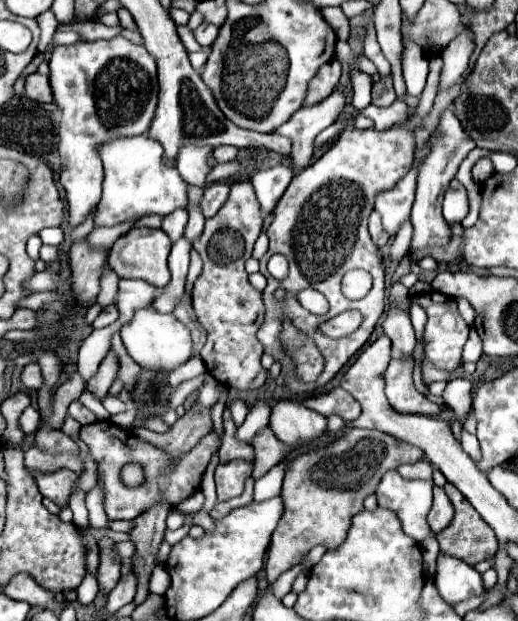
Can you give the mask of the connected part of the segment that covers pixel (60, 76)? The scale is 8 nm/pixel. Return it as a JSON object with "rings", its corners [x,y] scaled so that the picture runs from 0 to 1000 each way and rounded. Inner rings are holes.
{"rings":[[[220,60],[212,66],[181,66],[181,69],[151,66],[143,72],[108,76],[100,82],[97,140],[100,140],[104,166],[120,179],[120,198],[116,198],[116,214],[112,214],[112,221],[116,221],[112,243],[116,243],[116,256],[120,256],[116,295],[127,304],[131,356],[139,366],[147,366],[166,353],[174,337],[185,333],[193,324],[201,275],[197,275],[189,237],[197,230],[212,230],[232,221],[274,217],[286,211],[286,205],[293,198],[301,166],[305,166],[301,101],[297,101],[297,92],[274,72],[259,72],[239,60]]]}

